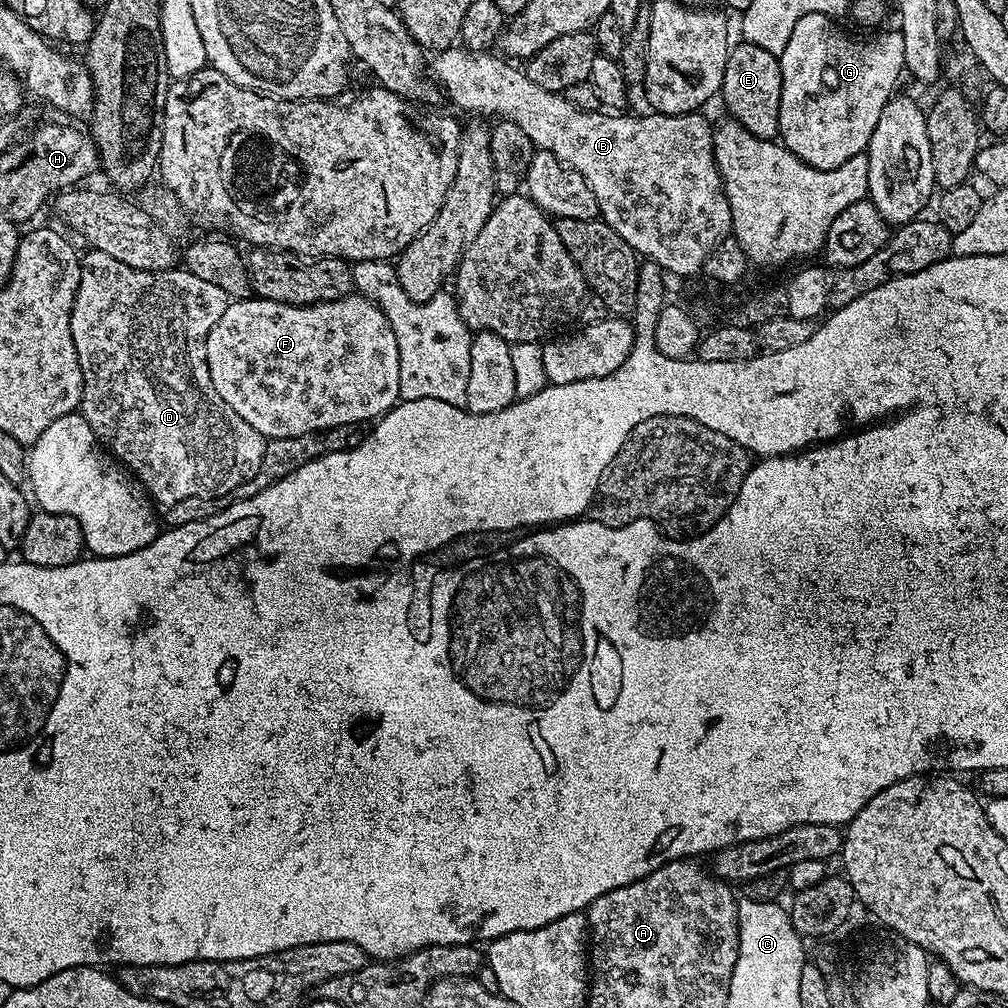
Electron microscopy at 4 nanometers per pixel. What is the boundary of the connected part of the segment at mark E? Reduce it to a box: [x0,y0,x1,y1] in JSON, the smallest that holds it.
[719,42,782,140]

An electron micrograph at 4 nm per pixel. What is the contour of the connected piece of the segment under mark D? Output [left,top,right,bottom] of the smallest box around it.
[70,250,266,506]

